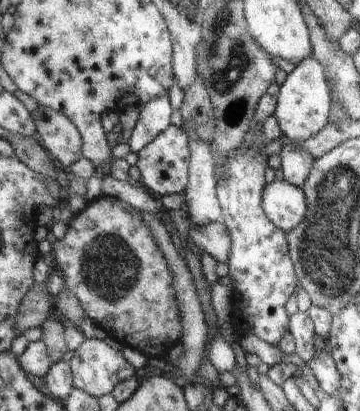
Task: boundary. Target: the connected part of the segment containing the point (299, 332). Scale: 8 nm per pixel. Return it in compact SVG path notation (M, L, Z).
M297 312L289 317L288 331L292 333L295 342L295 353L306 363L315 358L315 327L306 312Z

